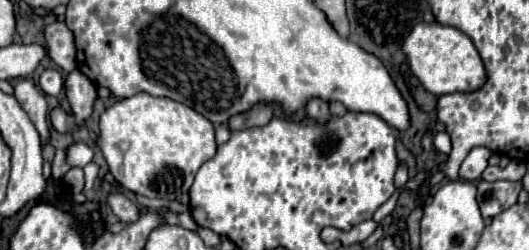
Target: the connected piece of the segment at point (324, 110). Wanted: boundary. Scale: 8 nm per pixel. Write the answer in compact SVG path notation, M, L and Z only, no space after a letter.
M312 99L308 105L306 105L306 113L310 119L318 121L320 125L326 125L330 119L332 119L332 113L328 109L328 103L324 103L322 99Z

